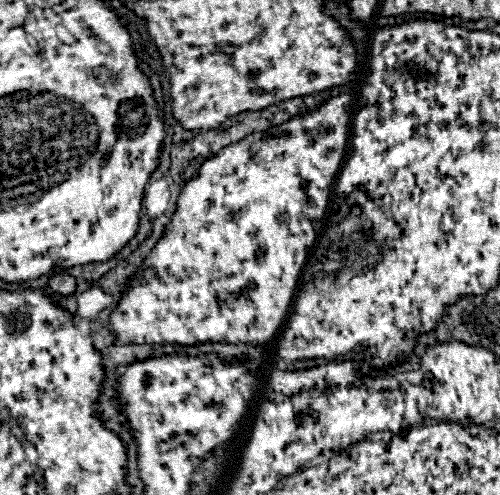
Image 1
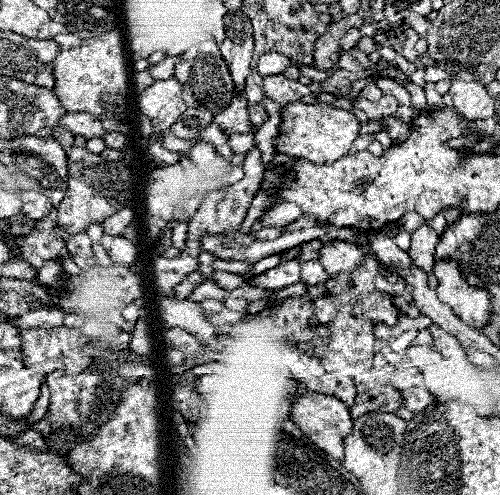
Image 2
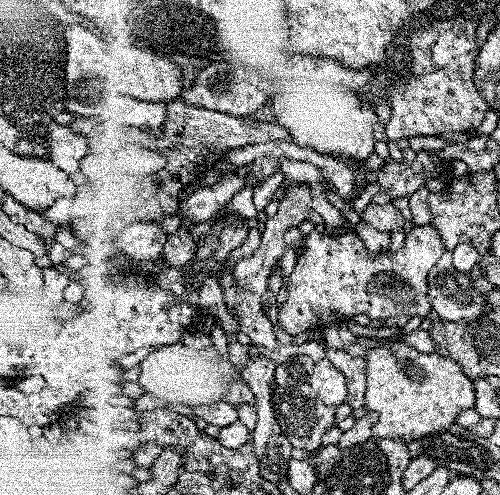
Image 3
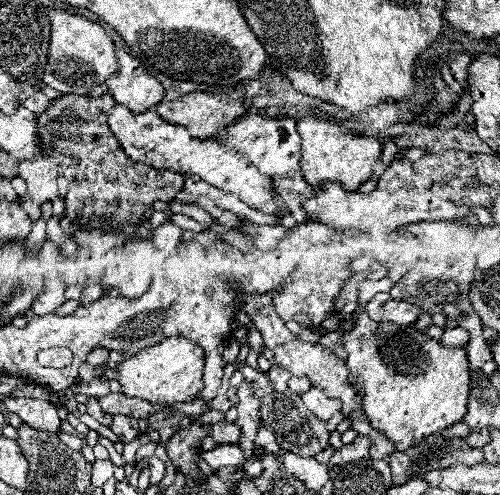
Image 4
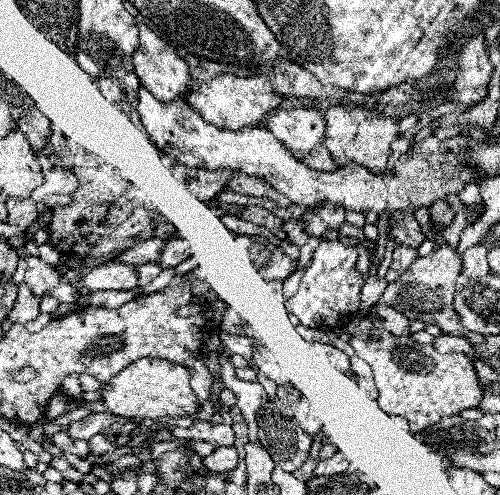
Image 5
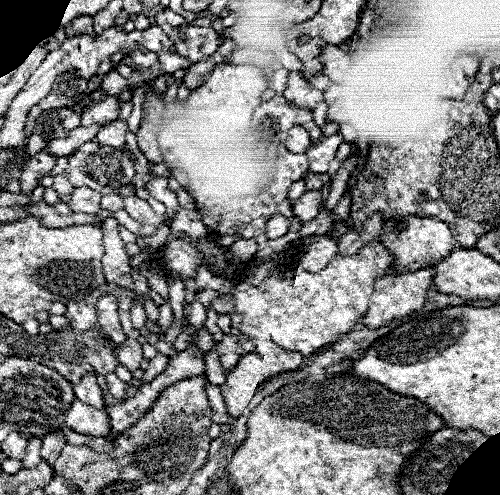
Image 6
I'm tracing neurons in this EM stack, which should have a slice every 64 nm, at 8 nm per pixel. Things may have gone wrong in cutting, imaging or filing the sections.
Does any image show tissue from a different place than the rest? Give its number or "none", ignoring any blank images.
1

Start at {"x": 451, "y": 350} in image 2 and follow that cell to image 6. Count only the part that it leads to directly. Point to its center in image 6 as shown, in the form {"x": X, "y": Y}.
{"x": 495, "y": 98}

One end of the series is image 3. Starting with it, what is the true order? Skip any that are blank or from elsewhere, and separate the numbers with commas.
3, 2, 5, 4, 6

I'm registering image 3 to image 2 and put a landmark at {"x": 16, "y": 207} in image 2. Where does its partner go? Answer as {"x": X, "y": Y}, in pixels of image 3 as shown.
{"x": 483, "y": 248}

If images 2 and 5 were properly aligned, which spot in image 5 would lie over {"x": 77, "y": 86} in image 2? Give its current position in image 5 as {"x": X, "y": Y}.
{"x": 460, "y": 377}

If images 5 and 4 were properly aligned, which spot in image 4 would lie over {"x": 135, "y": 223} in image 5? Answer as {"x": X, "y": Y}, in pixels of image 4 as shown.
{"x": 130, "y": 201}

